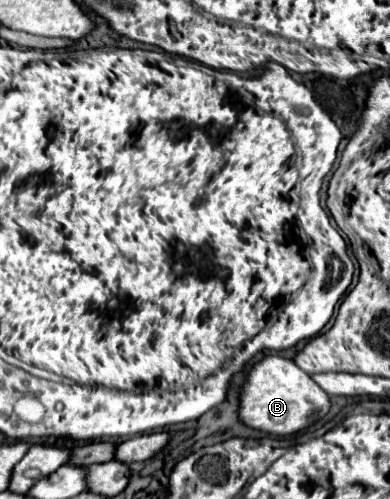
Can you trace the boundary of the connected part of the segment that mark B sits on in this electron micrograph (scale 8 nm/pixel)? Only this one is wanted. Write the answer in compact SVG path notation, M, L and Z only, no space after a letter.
M270 354L256 362L250 372L246 372L242 388L240 388L240 410L238 418L248 428L274 434L288 436L308 428L308 424L324 418L330 410L328 394L318 388L318 384L300 370L292 360Z

